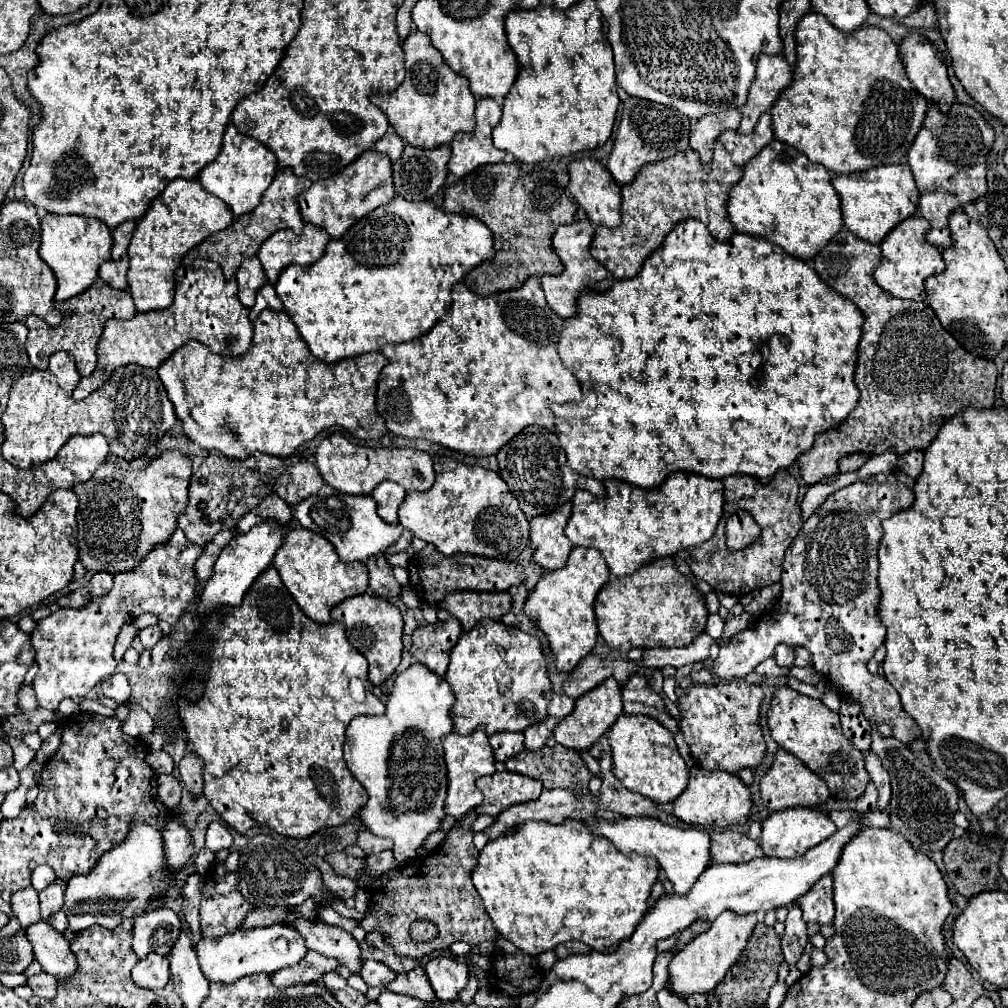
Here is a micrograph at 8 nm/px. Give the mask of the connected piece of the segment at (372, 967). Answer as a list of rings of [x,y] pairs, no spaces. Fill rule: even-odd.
[[[368,959],[368,961],[364,961],[360,975],[370,987],[376,987],[376,985],[388,985],[398,973],[376,959]]]

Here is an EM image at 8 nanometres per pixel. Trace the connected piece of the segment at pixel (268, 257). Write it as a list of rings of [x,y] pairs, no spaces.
[[[306,223],[304,233],[298,237],[288,229],[280,229],[262,243],[258,249],[258,259],[268,281],[274,285],[284,267],[292,263],[310,265],[318,261],[324,255],[328,241],[330,235],[320,231],[320,227],[312,227],[312,223]]]

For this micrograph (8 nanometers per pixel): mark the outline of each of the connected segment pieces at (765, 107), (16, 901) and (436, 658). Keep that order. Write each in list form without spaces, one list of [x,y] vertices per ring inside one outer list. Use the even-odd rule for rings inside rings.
[[[760,55],[756,67],[756,79],[748,91],[748,99],[742,107],[740,133],[748,133],[756,127],[758,117],[770,111],[778,93],[792,81],[792,67],[782,55]]]
[[[34,887],[20,889],[12,895],[12,913],[20,921],[20,925],[26,929],[32,923],[38,923],[42,919],[40,907],[38,907],[38,891]]]
[[[456,617],[426,625],[414,631],[410,653],[416,661],[424,663],[428,669],[444,677],[448,667],[448,653],[456,645],[460,633],[462,627]]]

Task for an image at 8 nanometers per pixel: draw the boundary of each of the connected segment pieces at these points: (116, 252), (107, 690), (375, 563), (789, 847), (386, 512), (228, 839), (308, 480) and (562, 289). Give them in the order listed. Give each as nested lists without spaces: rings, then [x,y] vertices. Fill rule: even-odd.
[[[126,221],[120,227],[112,229],[112,237],[114,237],[114,243],[112,243],[112,259],[120,259],[120,255],[126,253],[134,227],[136,227],[134,221]]]
[[[114,673],[108,679],[104,679],[104,683],[102,683],[102,695],[110,697],[110,699],[114,699],[118,703],[126,703],[130,699],[130,695],[132,695],[132,689],[128,685],[126,675]]]
[[[376,555],[376,557],[368,559],[366,567],[368,567],[368,573],[370,573],[370,589],[372,589],[374,595],[384,597],[384,599],[392,599],[392,597],[400,595],[402,587],[394,579],[392,565],[386,561],[384,555]]]
[[[788,807],[788,809],[780,809],[780,811],[770,813],[762,821],[760,845],[762,845],[762,849],[768,857],[800,857],[808,849],[816,847],[818,843],[822,843],[824,839],[834,835],[834,831],[836,831],[836,825],[820,809],[814,809],[814,807]]]
[[[384,481],[380,483],[380,487],[376,487],[376,491],[372,491],[374,501],[378,503],[378,513],[386,523],[396,523],[398,521],[398,507],[406,497],[406,491],[392,483],[392,481]]]
[[[212,821],[206,831],[206,847],[216,853],[232,845],[232,831],[224,821]]]
[[[300,461],[296,465],[286,467],[286,471],[276,479],[274,483],[274,491],[288,503],[288,505],[298,505],[300,501],[304,501],[310,495],[316,495],[322,487],[322,477],[318,473],[318,469],[308,463],[308,461]]]
[[[576,219],[570,225],[560,225],[552,237],[552,249],[554,253],[560,257],[564,271],[560,275],[542,275],[540,283],[542,289],[546,293],[546,301],[550,305],[550,309],[560,315],[560,317],[572,317],[576,307],[576,295],[582,289],[590,289],[590,291],[606,291],[608,287],[612,287],[614,283],[614,275],[610,275],[610,271],[606,271],[592,255],[590,255],[590,243],[592,243],[592,235],[594,235],[596,225],[590,223],[590,219]]]

